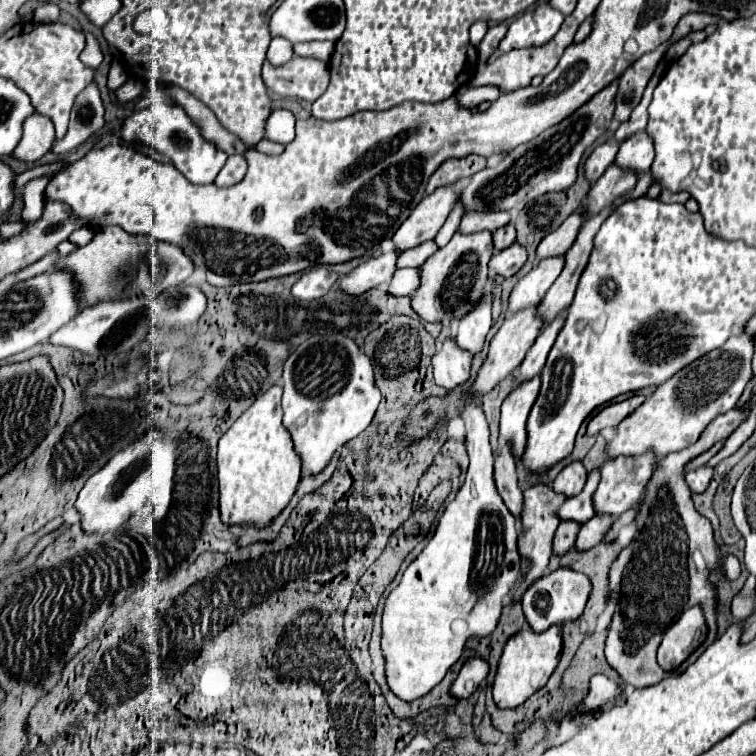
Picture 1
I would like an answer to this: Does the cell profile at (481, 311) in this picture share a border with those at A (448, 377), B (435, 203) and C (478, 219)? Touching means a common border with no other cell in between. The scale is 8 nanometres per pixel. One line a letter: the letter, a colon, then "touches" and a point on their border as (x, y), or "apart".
A: touches (462, 349)
B: apart
C: apart

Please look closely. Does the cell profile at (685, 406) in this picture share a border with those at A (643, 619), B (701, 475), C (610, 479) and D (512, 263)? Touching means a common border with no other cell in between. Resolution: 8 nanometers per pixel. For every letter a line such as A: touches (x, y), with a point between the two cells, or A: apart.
A: touches (700, 435)
B: apart
C: touches (634, 456)
D: apart

